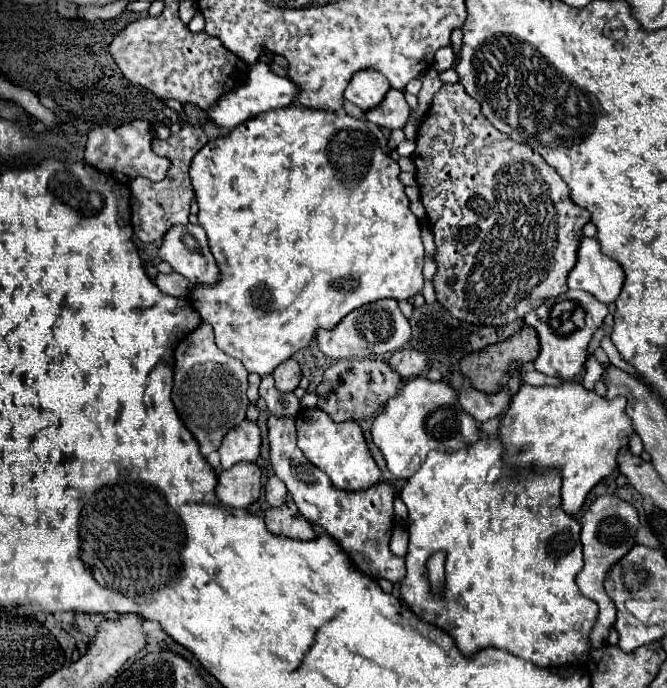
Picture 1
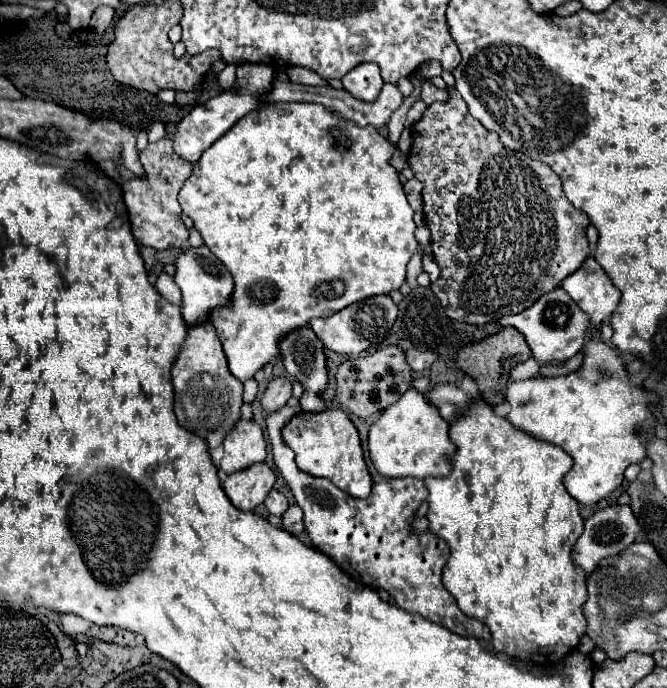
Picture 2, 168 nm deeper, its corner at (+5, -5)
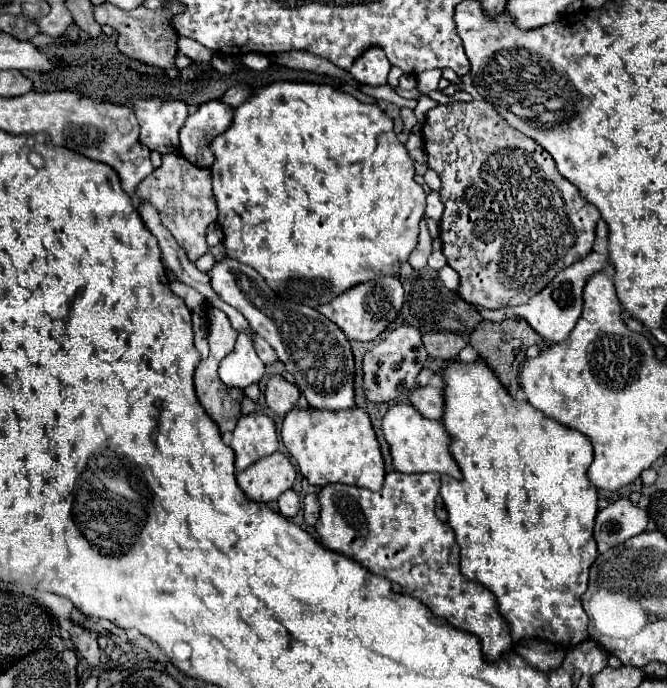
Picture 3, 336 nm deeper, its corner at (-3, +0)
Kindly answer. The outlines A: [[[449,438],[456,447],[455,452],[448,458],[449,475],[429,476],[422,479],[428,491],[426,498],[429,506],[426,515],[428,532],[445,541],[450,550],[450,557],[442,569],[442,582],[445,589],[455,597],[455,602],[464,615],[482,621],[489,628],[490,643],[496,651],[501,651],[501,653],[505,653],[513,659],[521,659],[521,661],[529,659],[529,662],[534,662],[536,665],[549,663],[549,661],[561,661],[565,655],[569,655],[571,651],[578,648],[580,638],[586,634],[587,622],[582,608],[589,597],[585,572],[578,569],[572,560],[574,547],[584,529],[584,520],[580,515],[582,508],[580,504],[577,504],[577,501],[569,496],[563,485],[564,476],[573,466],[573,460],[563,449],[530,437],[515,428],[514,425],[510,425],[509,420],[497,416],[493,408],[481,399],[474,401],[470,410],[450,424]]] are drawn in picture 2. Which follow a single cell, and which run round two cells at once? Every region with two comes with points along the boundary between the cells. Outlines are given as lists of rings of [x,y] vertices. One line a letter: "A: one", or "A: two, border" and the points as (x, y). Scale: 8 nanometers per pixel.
A: one

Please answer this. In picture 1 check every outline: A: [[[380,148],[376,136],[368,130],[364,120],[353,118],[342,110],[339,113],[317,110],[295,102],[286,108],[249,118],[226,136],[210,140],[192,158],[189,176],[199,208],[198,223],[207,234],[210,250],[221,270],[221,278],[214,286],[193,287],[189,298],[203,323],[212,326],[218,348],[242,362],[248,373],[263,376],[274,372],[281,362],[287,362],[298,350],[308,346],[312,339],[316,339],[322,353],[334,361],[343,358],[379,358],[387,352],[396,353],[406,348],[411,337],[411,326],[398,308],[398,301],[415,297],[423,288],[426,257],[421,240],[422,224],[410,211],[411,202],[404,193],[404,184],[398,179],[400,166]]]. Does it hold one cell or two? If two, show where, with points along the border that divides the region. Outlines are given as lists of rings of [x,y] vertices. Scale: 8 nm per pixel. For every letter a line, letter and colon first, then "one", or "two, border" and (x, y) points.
A: two, border (397, 301), (387, 297), (356, 307), (330, 328), (320, 327), (315, 332), (315, 338)

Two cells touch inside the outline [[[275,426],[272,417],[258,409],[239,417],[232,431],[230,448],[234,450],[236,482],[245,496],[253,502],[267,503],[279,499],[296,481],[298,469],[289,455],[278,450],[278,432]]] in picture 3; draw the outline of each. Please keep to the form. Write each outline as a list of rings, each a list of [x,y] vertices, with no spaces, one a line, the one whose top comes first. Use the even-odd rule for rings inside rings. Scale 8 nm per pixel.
[[[260,409],[239,417],[230,441],[236,471],[243,471],[260,458],[278,451],[278,432],[275,426],[272,417]]]
[[[275,451],[254,462],[243,471],[236,471],[236,482],[249,500],[267,503],[290,490],[296,481],[298,469],[291,457]]]

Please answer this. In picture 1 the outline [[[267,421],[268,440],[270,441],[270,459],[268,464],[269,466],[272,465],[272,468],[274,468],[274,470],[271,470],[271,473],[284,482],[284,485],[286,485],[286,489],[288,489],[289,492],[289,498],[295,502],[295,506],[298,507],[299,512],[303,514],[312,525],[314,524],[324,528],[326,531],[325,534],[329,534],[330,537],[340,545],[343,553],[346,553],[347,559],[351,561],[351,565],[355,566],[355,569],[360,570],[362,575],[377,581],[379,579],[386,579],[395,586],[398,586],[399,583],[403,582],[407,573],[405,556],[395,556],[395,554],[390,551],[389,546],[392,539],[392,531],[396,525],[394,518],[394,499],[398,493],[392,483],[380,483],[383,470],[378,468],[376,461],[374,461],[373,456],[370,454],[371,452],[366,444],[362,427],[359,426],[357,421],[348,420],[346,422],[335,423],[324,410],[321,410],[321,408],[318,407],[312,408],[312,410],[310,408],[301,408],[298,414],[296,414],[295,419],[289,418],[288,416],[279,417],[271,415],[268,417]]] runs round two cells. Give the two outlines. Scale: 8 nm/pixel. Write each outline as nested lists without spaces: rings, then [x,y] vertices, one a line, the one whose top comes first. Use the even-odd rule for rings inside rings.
[[[301,408],[296,414],[297,445],[306,459],[323,470],[334,486],[346,491],[363,491],[381,481],[379,469],[366,444],[362,427],[357,421],[335,423],[321,408]]]
[[[288,416],[268,417],[268,440],[271,473],[280,478],[289,492],[289,498],[307,520],[320,526],[336,541],[347,559],[362,575],[374,580],[386,579],[398,586],[407,573],[405,556],[395,556],[390,551],[392,531],[395,527],[394,499],[398,495],[392,483],[382,482],[363,491],[339,489],[329,481],[328,475],[309,462],[297,445],[295,419]]]

